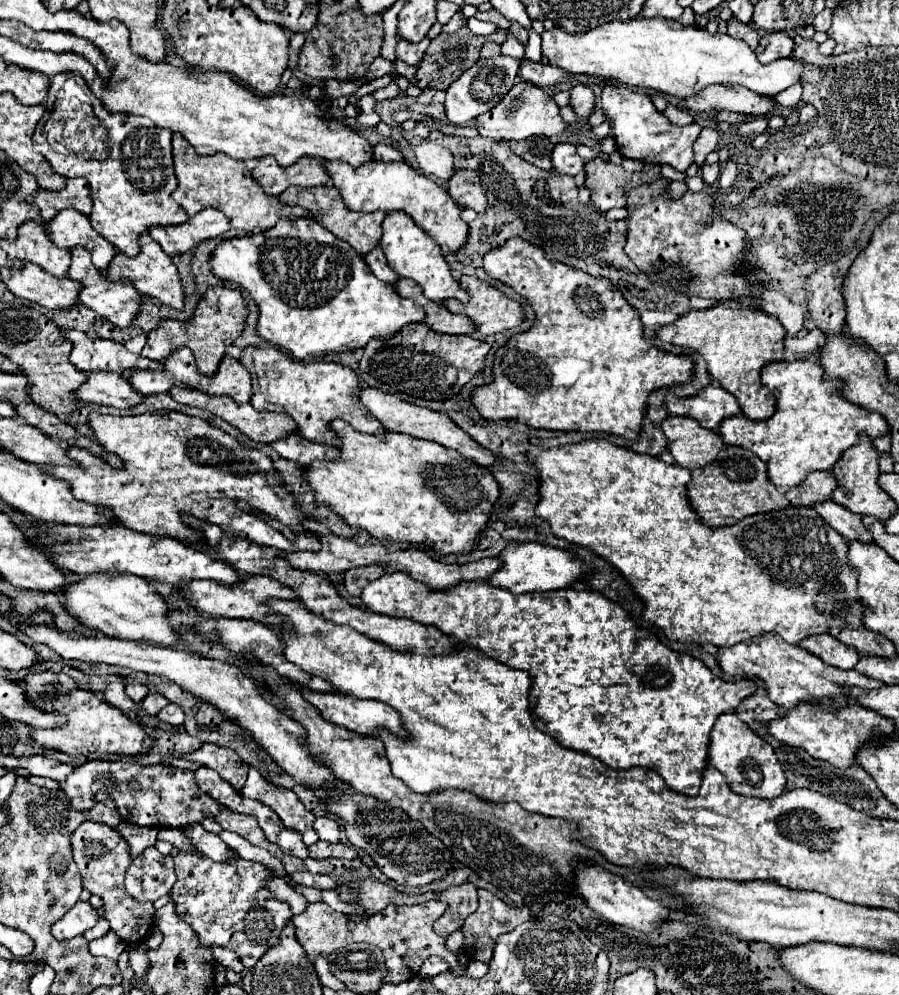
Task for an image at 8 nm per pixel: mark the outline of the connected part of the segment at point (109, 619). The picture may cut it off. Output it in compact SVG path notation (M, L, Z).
M94 572L80 582L66 584L60 592L56 592L56 596L62 600L66 612L70 612L84 628L104 632L112 638L124 638L124 640L144 638L162 646L178 642L178 636L164 620L166 602L152 586L148 586L144 578L124 572L116 576L108 576L106 572Z

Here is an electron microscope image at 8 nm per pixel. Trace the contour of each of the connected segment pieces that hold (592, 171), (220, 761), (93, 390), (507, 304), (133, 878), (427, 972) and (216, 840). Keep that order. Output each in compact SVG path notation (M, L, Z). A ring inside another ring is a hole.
M592 158L588 162L584 162L584 186L592 192L590 200L596 208L600 208L602 212L610 210L610 208L624 208L626 206L626 198L624 198L624 190L646 184L656 180L658 176L648 174L648 172L626 172L622 166L614 166L610 162L604 162L602 158Z
M206 742L198 750L182 754L180 758L190 760L190 762L198 762L202 766L208 766L208 768L216 770L236 790L240 790L244 786L244 782L246 782L246 766L244 766L244 762L238 758L238 754L234 750L228 750L228 748Z
M86 372L86 382L74 390L74 398L80 402L96 402L96 404L112 404L116 408L136 406L142 396L116 372Z
M470 276L464 278L464 290L470 294L470 300L466 304L460 300L446 300L442 302L442 306L446 306L454 314L468 316L476 324L476 334L498 334L516 328L524 320L522 306L516 300L506 298L500 290L486 282L480 282Z
M154 846L146 848L138 858L134 858L126 872L126 892L138 902L156 902L160 896L170 894L174 882L176 882L176 874L174 874L172 856L160 854Z
M430 956L428 960L424 960L424 964L422 964L422 968L420 968L420 976L422 976L422 978L432 978L432 976L436 976L436 974L442 972L442 970L448 970L448 964L442 962L442 960L436 958L436 956Z
M194 824L194 826L190 826L188 830L190 830L190 840L192 840L192 844L194 844L204 856L208 856L210 860L214 860L214 862L232 862L232 860L236 860L234 850L232 850L228 844L224 844L224 842L220 840L220 836L206 832L200 824Z

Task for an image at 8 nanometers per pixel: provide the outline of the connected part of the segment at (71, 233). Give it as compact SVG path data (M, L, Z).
M66 208L64 212L58 212L56 218L42 222L42 226L48 232L48 238L58 246L58 248L74 248L76 244L84 246L86 250L94 252L98 250L98 258L94 260L94 264L100 270L106 270L110 260L116 254L116 248L112 248L112 244L108 244L98 232L94 232L94 228L90 226L88 216Z

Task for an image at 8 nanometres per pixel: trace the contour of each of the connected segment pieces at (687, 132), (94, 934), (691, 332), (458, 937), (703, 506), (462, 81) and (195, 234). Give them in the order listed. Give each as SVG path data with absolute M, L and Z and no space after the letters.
M608 84L602 90L600 96L602 110L612 126L612 136L618 144L618 152L624 158L648 162L648 164L668 164L678 172L686 172L686 168L694 162L692 144L700 134L700 124L692 122L686 126L674 126L668 122L668 118L656 110L652 100L642 94L634 92L628 86L622 84Z
M98 918L98 924L96 924L94 928L90 928L90 930L86 930L86 932L84 932L84 938L86 938L86 940L94 940L94 938L100 938L100 936L104 936L104 934L108 934L108 932L110 932L108 920L106 920L106 918Z
M716 302L714 306L704 308L704 310L690 310L688 314L680 316L676 322L666 324L666 326L662 326L662 328L656 330L656 338L660 338L662 342L676 344L676 346L690 348L690 350L698 352L706 360L710 376L716 382L720 382L720 386L724 390L728 390L738 400L744 416L748 416L752 420L766 420L776 410L776 400L766 400L770 392L760 382L760 370L768 362L784 360L784 352L782 352L784 350L784 344L782 344L784 334L786 334L786 330L778 322L778 318L768 316L762 310L752 310L752 308L728 308L728 306L720 304L720 302Z
M456 930L454 934L450 934L450 936L446 938L446 948L448 948L450 952L454 952L454 954L460 954L460 952L462 952L462 944L464 944L464 934L462 934L460 930Z
M668 416L662 422L664 436L668 438L668 452L674 458L674 464L684 466L692 472L692 480L686 486L688 502L710 528L720 528L734 524L744 516L770 512L786 506L812 506L830 498L836 488L836 478L830 470L810 472L802 484L796 488L778 488L768 482L766 464L754 456L750 450L740 446L728 446L722 438L708 428L702 428L696 420L688 416Z
M508 56L478 58L478 62L470 70L466 70L456 82L452 82L446 90L446 118L448 118L448 122L456 124L456 126L464 126L470 120L478 118L480 114L492 110L506 96L506 92L514 86L518 66L520 66L520 60L508 58Z
M206 208L184 224L174 224L172 228L150 228L148 234L162 246L166 254L174 256L192 250L206 238L224 234L228 228L228 218L220 210Z

